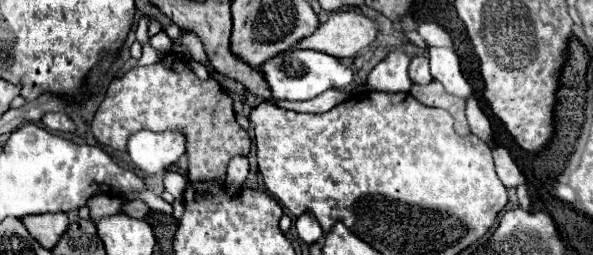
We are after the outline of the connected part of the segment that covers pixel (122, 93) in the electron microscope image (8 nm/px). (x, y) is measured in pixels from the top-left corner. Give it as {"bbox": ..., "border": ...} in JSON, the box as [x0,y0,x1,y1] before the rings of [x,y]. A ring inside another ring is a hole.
{"bbox":[92,52,250,182],"border":[[[172,52],[154,66],[132,68],[120,80],[112,80],[92,120],[96,140],[114,150],[126,150],[128,138],[140,130],[182,130],[186,136],[190,180],[194,182],[226,180],[230,158],[250,152],[250,136],[234,120],[230,96],[212,78],[200,82],[184,58]]]}

